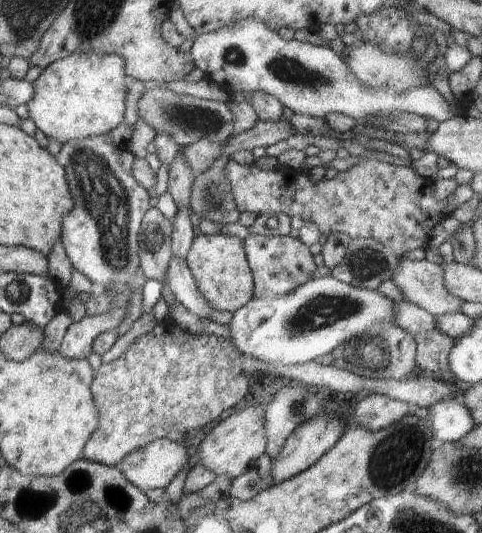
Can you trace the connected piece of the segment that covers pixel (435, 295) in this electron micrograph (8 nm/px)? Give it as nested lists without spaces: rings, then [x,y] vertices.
[[[400,258],[398,265],[391,277],[394,285],[400,289],[402,295],[410,303],[425,309],[431,316],[462,312],[460,305],[463,303],[456,296],[451,296],[443,282],[443,267],[439,263],[429,259],[409,260]]]

